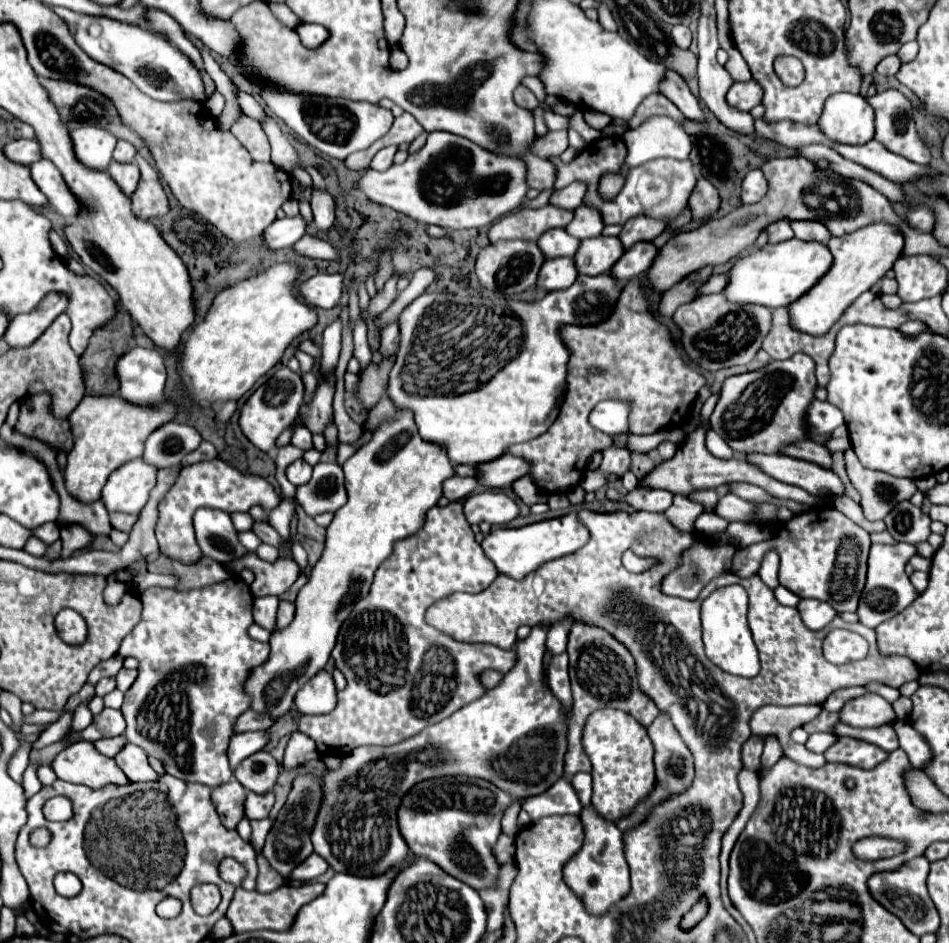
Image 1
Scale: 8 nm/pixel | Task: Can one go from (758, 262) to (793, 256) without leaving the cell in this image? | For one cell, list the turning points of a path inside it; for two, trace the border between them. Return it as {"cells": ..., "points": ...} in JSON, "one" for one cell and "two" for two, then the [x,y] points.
{"cells":"one","points":[[775,260]]}

